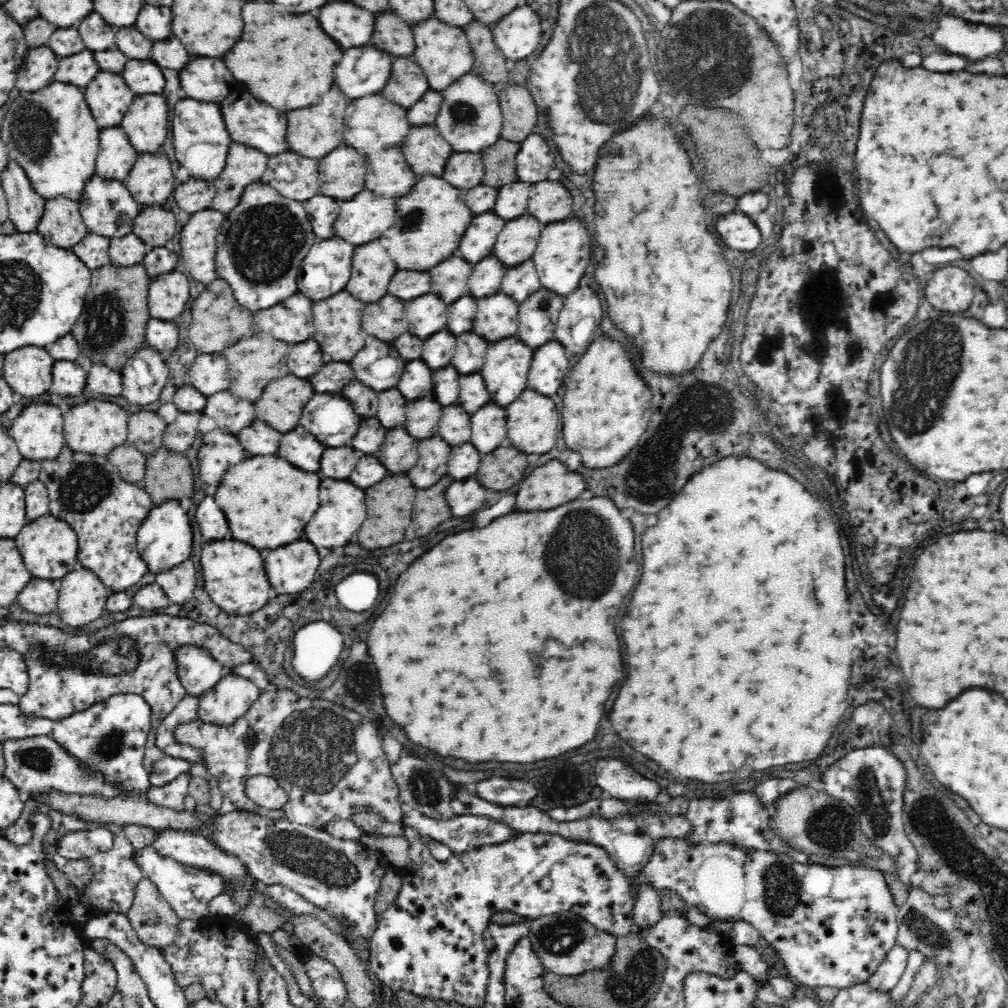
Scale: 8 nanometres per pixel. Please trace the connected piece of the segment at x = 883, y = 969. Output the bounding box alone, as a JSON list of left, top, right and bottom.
[865,946,908,993]

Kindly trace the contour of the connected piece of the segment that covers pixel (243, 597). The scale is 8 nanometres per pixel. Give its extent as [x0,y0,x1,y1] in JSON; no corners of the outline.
[200,540,270,616]

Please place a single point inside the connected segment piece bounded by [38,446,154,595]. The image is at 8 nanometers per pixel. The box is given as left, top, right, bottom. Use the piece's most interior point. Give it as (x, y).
(85, 492)

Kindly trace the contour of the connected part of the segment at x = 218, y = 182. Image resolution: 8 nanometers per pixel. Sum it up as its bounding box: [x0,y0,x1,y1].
[212,143,268,214]

